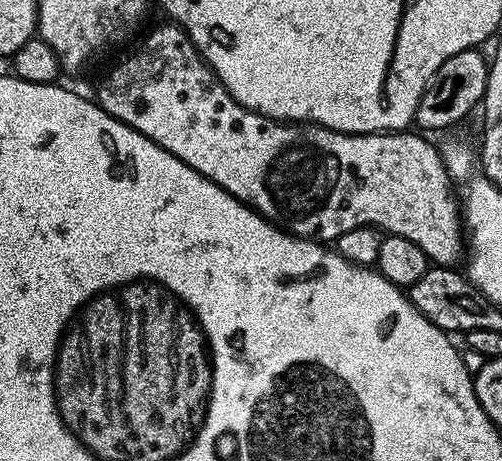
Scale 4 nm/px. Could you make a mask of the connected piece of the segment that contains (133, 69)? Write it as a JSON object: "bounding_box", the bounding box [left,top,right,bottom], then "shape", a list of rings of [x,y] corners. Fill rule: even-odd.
{"bounding_box":[97,24,465,266],"shape":[[[166,24],[159,26],[128,58],[123,58],[107,74],[107,79],[99,86],[97,101],[105,112],[119,118],[125,124],[129,124],[137,132],[151,138],[163,150],[168,150],[173,156],[177,156],[189,168],[193,168],[201,176],[213,180],[222,190],[229,192],[239,202],[250,203],[264,218],[279,224],[282,223],[290,233],[312,240],[334,240],[345,236],[353,228],[373,226],[380,231],[405,236],[405,240],[413,240],[417,248],[426,252],[432,263],[440,266],[451,266],[455,261],[460,261],[465,250],[465,223],[461,217],[461,202],[457,197],[456,187],[453,185],[451,173],[446,164],[438,145],[426,142],[424,135],[419,132],[380,132],[378,134],[342,134],[336,130],[330,130],[324,126],[316,126],[313,122],[284,122],[278,118],[267,118],[264,114],[258,114],[256,110],[250,110],[240,104],[223,87],[223,81],[217,77],[215,71],[203,61],[203,55],[199,49],[191,43],[186,30],[178,24]]]}

